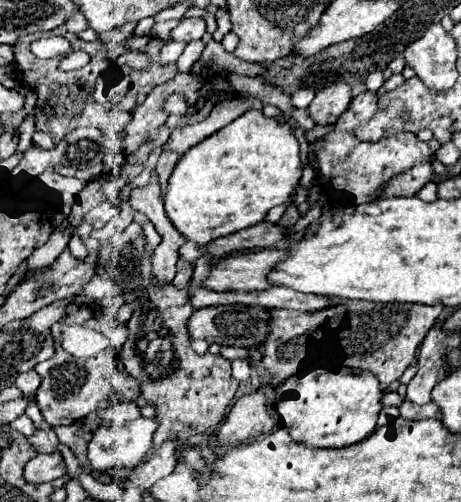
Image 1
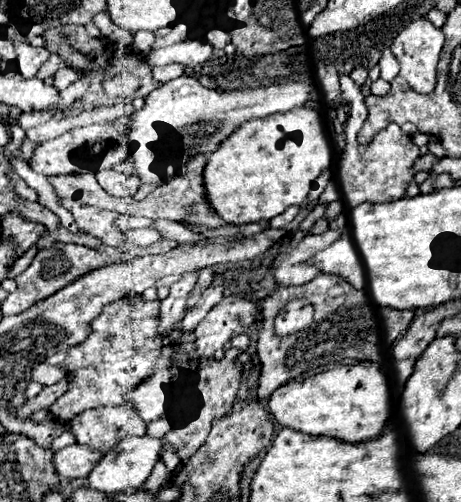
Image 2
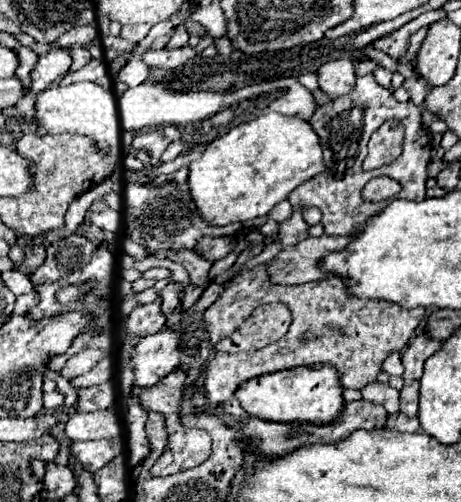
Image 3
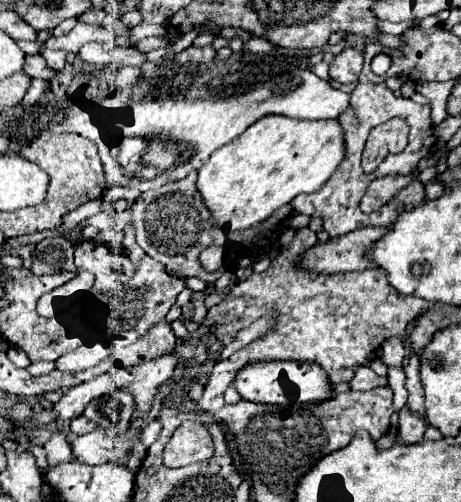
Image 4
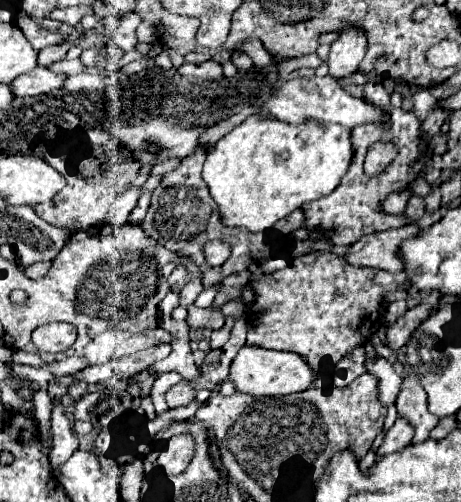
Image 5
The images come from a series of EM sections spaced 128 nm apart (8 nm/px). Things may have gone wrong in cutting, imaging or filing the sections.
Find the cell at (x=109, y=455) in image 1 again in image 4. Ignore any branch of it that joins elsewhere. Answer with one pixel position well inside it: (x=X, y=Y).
(x=91, y=490)

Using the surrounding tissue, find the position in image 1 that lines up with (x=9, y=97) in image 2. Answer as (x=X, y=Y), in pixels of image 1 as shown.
(x=4, y=106)

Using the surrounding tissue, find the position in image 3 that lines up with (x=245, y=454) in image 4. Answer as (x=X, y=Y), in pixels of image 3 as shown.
(x=236, y=457)

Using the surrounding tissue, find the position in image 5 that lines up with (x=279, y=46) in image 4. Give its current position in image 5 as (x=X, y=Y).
(x=279, y=52)

